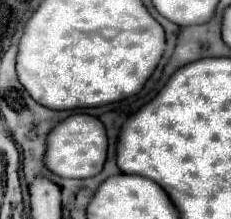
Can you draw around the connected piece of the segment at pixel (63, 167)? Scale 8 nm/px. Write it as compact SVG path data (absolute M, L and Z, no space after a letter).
M73 114L59 122L47 136L47 168L65 178L91 178L103 170L107 158L107 132L105 126L89 114Z

